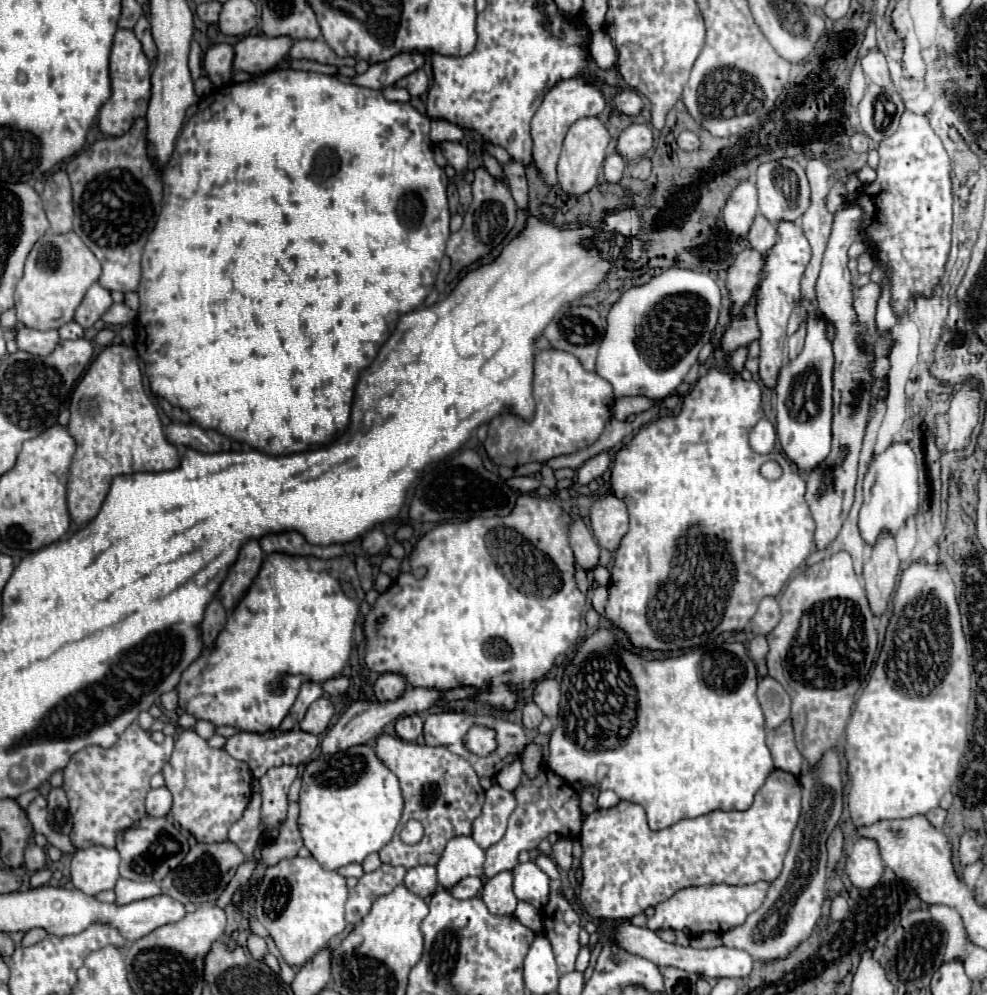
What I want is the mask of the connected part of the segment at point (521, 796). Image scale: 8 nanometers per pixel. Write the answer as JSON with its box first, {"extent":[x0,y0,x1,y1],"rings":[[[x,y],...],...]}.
{"extent":[484,770,580,878],"rings":[[[542,770],[534,780],[522,776],[522,784],[514,790],[516,794],[516,810],[510,816],[508,830],[504,838],[486,850],[484,874],[488,878],[496,876],[502,870],[512,870],[516,866],[516,858],[522,850],[538,848],[540,840],[544,840],[550,832],[556,832],[566,838],[576,838],[580,834],[580,800],[578,792],[570,788],[562,778],[558,778],[552,770]]]}

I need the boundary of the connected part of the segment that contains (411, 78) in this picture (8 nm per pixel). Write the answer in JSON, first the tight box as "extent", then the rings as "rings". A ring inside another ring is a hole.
{"extent":[396,70,428,96],"rings":[[[416,70],[414,74],[408,74],[400,82],[396,82],[398,88],[406,88],[412,96],[422,96],[428,90],[428,76],[424,70]]]}

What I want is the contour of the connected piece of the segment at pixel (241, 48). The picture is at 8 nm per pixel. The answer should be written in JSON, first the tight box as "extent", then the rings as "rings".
{"extent":[234,36,292,74],"rings":[[[244,36],[234,46],[234,68],[248,74],[270,72],[290,50],[292,38],[268,38],[268,36]]]}

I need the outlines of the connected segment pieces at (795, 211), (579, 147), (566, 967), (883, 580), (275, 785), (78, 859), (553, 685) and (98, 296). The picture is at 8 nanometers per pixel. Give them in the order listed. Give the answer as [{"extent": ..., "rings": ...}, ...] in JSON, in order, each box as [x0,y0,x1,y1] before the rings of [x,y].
[{"extent":[756,158,810,222],"rings":[[[790,158],[762,164],[756,172],[756,188],[760,200],[760,212],[772,222],[798,222],[810,206],[810,186],[804,168]]]},{"extent":[558,116,610,196],"rings":[[[596,116],[580,118],[578,122],[574,122],[570,126],[570,130],[564,138],[560,160],[558,160],[558,182],[564,192],[580,196],[580,194],[586,194],[596,184],[598,172],[606,158],[608,142],[610,142],[610,134],[608,134],[606,126]]]},{"extent":[536,854,580,974],"rings":[[[540,854],[536,858],[536,864],[552,880],[550,900],[542,908],[544,934],[548,936],[548,940],[554,948],[554,956],[556,956],[560,974],[568,974],[574,970],[574,962],[576,962],[576,956],[580,952],[580,944],[578,944],[580,918],[560,892],[560,874],[558,874],[558,868],[552,862],[552,858],[546,854]]]},{"extent":[864,534,900,616],"rings":[[[882,534],[864,564],[866,598],[874,616],[882,616],[888,610],[898,570],[900,560],[896,556],[896,542],[890,534]]]},{"extent":[258,766,298,830],"rings":[[[278,766],[274,770],[268,770],[258,782],[260,782],[260,794],[262,794],[262,826],[266,830],[280,828],[286,820],[286,808],[288,808],[288,788],[294,782],[298,770],[294,766]]]},{"extent":[70,846,120,896],"rings":[[[90,846],[78,850],[72,856],[70,878],[78,890],[94,896],[98,892],[114,888],[116,880],[120,878],[118,866],[120,854],[116,850],[108,850],[104,846]]]},{"extent":[534,678,560,718],"rings":[[[544,678],[538,682],[534,690],[534,702],[548,718],[558,716],[558,702],[560,702],[560,684],[552,678]]]},{"extent":[74,282,112,330],"rings":[[[98,282],[92,284],[80,304],[80,308],[76,310],[76,316],[74,320],[84,328],[88,330],[96,320],[102,318],[102,314],[112,306],[112,296],[106,288],[102,288]]]}]

